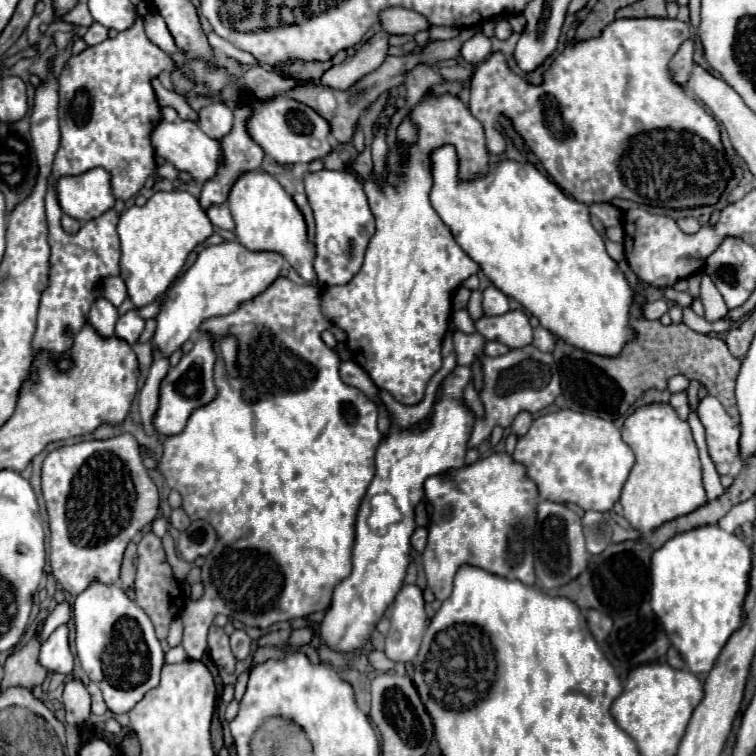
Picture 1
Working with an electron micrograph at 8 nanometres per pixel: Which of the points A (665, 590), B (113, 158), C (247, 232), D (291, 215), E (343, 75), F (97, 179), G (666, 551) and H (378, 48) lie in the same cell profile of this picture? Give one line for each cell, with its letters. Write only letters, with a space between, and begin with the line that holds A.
A G
B
C D
E H
F

